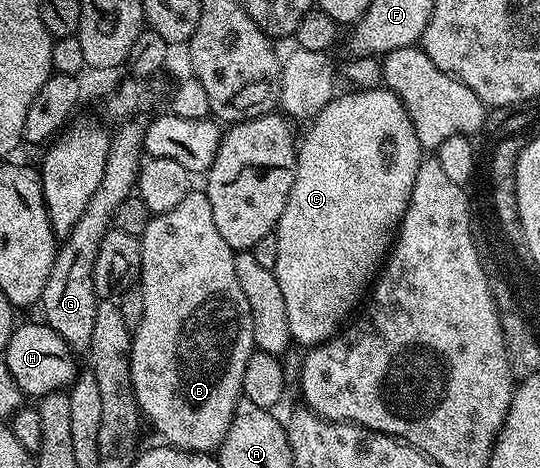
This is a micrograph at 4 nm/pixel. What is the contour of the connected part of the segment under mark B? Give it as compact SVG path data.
M192 189L184 200L164 215L152 215L147 228L141 236L141 273L138 286L143 288L145 297L145 317L141 317L141 325L134 328L131 336L131 380L133 393L139 406L142 418L151 422L151 427L160 435L164 444L179 447L183 451L218 452L219 446L225 441L225 433L229 433L229 425L235 416L235 407L239 404L243 393L245 365L249 365L249 357L256 350L253 341L253 317L249 313L249 301L245 301L245 293L241 293L241 285L237 285L237 269L235 268L236 252L217 233L217 225L213 222L213 205L209 205L206 190Z

